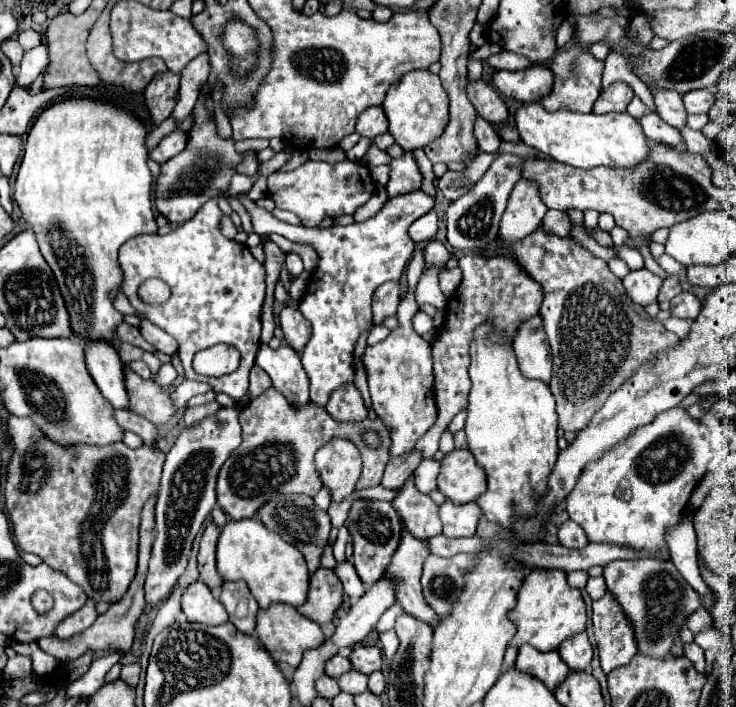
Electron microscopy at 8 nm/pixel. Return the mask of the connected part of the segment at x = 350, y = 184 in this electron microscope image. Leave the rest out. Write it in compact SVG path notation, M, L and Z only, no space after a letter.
M305 162L291 172L273 172L267 178L267 194L275 202L277 208L289 210L299 216L303 226L319 226L325 216L343 216L353 214L361 204L371 198L373 178L369 170L359 162L339 162L331 166L327 162Z

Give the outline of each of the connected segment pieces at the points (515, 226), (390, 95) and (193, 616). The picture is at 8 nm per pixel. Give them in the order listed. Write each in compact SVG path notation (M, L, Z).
M519 180L509 196L509 204L501 220L501 240L513 242L529 236L541 224L545 212L547 208L541 204L537 186L529 184L529 180Z
M417 70L407 72L393 88L389 88L383 110L389 120L389 132L393 134L395 142L403 150L415 150L423 148L435 138L439 138L449 122L449 100L447 92L441 86L441 80L437 74L431 74L429 70Z
M197 580L197 582L189 584L189 588L185 588L181 606L183 606L183 612L189 622L217 626L217 624L223 624L229 620L223 604L211 594L207 584L201 580Z

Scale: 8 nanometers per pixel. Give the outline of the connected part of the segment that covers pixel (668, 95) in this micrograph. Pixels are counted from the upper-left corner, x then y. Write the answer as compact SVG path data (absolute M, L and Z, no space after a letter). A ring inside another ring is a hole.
M673 90L655 92L655 106L657 106L657 114L673 128L681 130L687 126L687 112L685 112L683 100L677 92L673 92Z

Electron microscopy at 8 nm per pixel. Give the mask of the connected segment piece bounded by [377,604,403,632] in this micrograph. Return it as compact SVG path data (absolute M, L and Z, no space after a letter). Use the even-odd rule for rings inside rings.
M399 604L391 606L391 608L381 616L381 620L379 620L379 624L377 624L377 630L383 632L383 630L387 630L387 628L393 628L393 624L395 624L395 620L397 620L397 616L399 616L401 612L403 612L403 608L401 608Z

